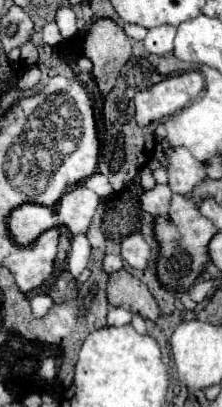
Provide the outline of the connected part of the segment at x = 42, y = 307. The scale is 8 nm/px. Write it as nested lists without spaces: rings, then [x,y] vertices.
[[[46,293],[32,297],[32,299],[30,299],[30,303],[32,303],[32,313],[34,313],[36,317],[44,317],[44,315],[48,313],[48,309],[54,305],[52,297],[50,297],[50,295],[46,295]]]

